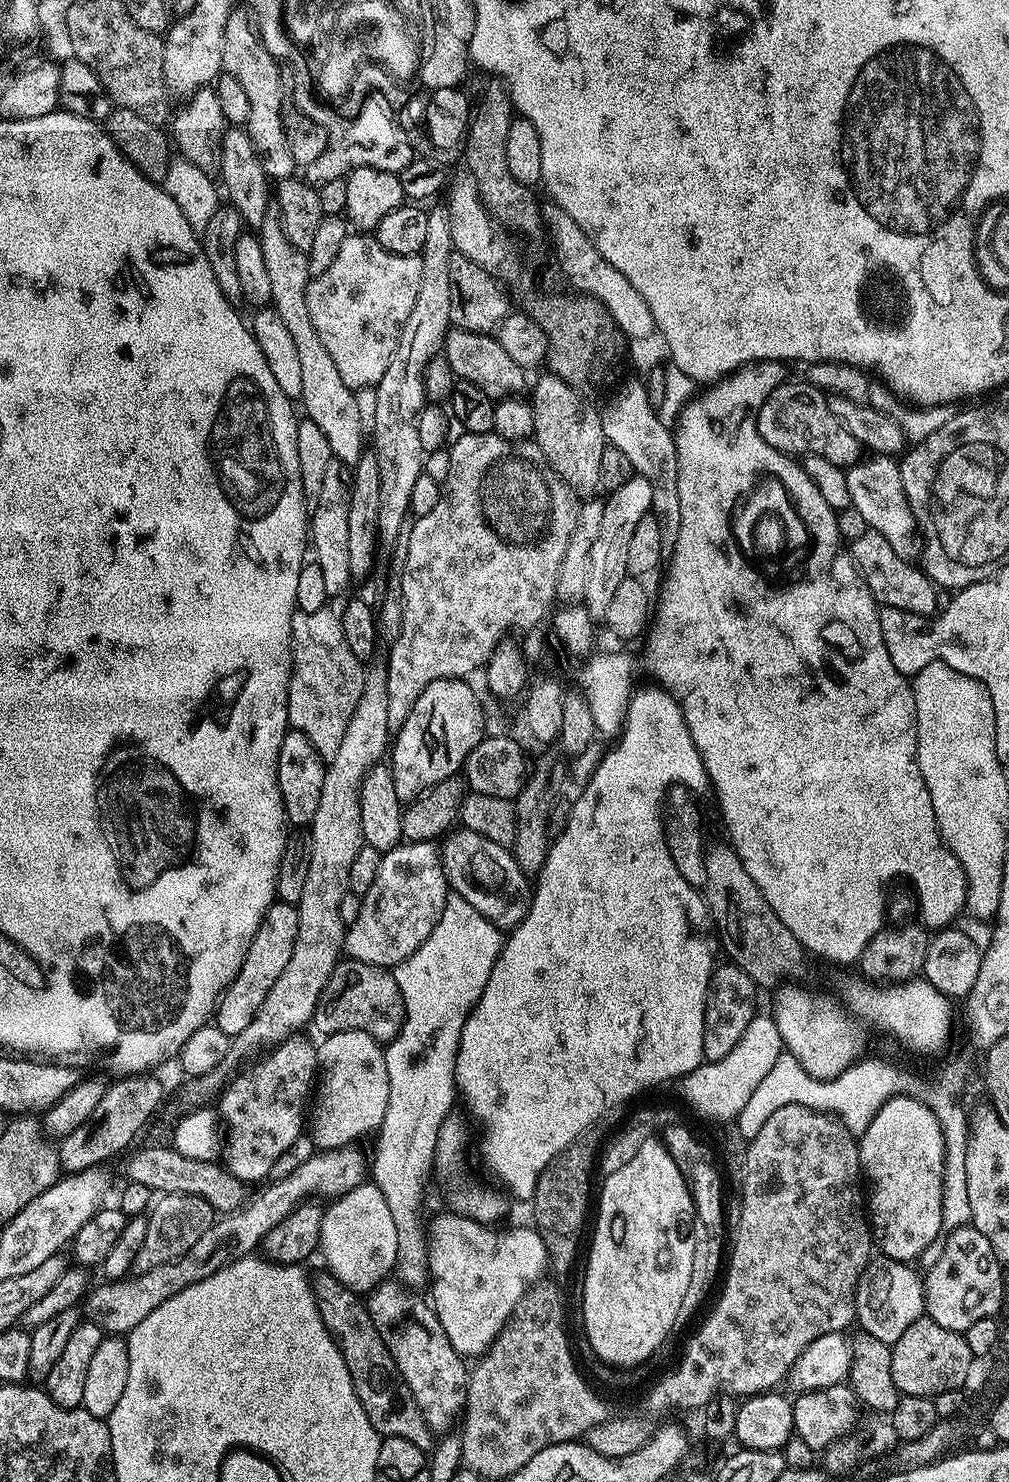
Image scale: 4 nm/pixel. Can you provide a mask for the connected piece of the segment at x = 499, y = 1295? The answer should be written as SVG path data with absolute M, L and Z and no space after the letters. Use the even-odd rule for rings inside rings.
M451 1210L428 1222L430 1303L450 1344L465 1358L478 1358L487 1352L518 1301L532 1286L528 1280L528 1240L524 1240L524 1226L498 1229ZM516 1276L520 1276L520 1284L512 1292Z

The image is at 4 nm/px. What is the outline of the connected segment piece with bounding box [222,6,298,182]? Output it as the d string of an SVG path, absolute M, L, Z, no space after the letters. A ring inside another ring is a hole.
M233 7L226 18L226 30L222 38L223 71L234 74L234 79L242 86L246 94L250 114L246 117L246 131L262 170L273 181L289 179L292 171L297 171L294 154L290 154L290 145L286 142L286 130L282 130L282 102L286 99L286 76L278 65L277 57L266 50L260 41L259 31L254 27L249 13L243 7ZM284 75L284 76L283 76ZM285 80L285 88L284 88Z

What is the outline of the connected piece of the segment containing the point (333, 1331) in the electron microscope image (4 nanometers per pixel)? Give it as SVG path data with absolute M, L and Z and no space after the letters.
M321 1270L314 1276L311 1285L321 1307L322 1322L342 1354L346 1370L350 1370L354 1394L358 1394L358 1402L362 1402L362 1410L366 1410L370 1426L374 1426L382 1438L406 1438L419 1449L427 1451L432 1444L432 1433L426 1426L426 1418L422 1418L422 1410L418 1410L418 1402L414 1402L414 1394L410 1394L394 1358L390 1358L390 1350L386 1350L386 1342L382 1342L370 1318L367 1303L361 1297L359 1300L351 1287L343 1285L327 1270Z

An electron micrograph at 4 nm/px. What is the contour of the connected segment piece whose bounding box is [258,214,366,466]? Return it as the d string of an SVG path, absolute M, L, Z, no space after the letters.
M269 214L258 229L262 254L266 258L266 271L270 277L271 307L276 309L278 318L286 326L290 338L294 342L300 359L302 373L302 390L299 399L304 400L307 419L313 420L322 434L326 434L326 442L330 442L330 450L335 459L348 466L355 466L360 453L365 451L366 424L360 421L360 404L356 401L357 393L346 382L342 382L342 374L338 374L338 365L334 358L322 346L322 338L318 338L318 330L314 330L314 322L310 322L310 310L306 310L306 290L308 289L308 253L299 252L284 233L284 226L279 215Z

